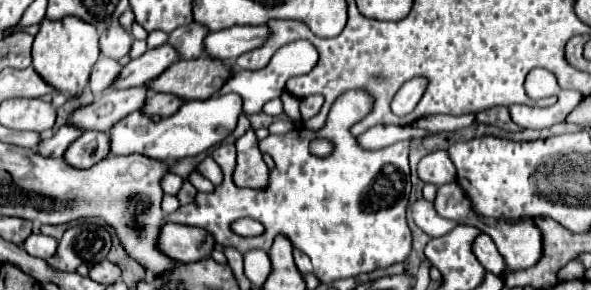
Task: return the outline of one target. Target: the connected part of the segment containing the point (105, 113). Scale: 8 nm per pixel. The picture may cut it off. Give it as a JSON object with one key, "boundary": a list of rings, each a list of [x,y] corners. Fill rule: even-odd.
{"boundary":[[[145,87],[105,91],[105,95],[97,97],[93,103],[75,109],[69,115],[67,123],[73,123],[73,127],[85,127],[85,131],[109,133],[113,123],[117,123],[121,115],[129,115],[129,111],[137,111],[147,99],[147,95],[149,91]]]}

